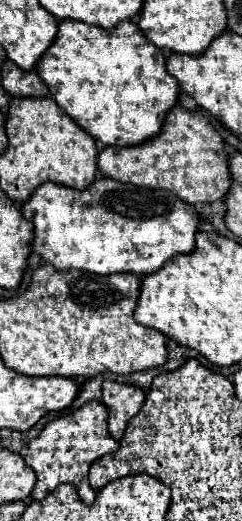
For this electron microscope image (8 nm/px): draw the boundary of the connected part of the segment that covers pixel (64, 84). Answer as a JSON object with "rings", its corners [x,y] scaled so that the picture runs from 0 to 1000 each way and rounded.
{"rings":[[[256,40],[215,90],[182,102],[149,129],[157,144],[190,155],[207,186],[388,267],[463,282],[537,282],[645,263],[669,248],[686,217],[736,198],[744,163],[686,136],[686,106],[620,83],[587,56],[545,40],[504,40],[471,56],[421,56],[331,40]]]}

